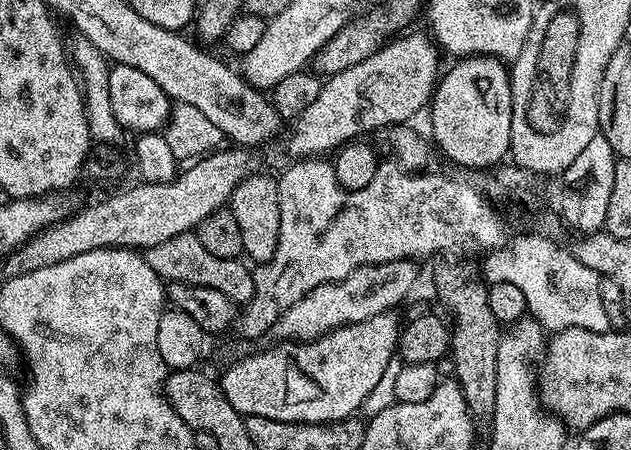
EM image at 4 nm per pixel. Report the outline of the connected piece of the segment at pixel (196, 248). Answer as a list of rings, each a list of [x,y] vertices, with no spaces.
[[[195,231],[182,232],[172,238],[166,238],[164,242],[143,249],[142,255],[161,280],[222,290],[222,294],[226,294],[226,298],[230,298],[237,306],[246,304],[256,289],[252,277],[253,269],[243,259],[218,258],[218,254],[210,254],[210,250],[206,250],[202,242],[198,242]]]

